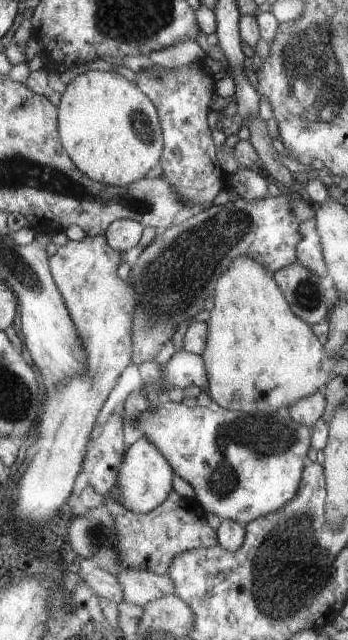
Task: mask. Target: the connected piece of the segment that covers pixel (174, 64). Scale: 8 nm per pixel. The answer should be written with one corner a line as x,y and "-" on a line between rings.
196,40
184,41
150,53
150,59
168,69
176,70
192,61
207,61
207,56

